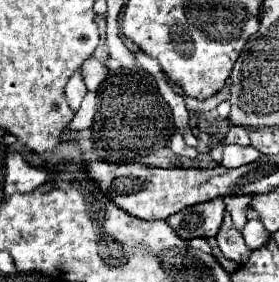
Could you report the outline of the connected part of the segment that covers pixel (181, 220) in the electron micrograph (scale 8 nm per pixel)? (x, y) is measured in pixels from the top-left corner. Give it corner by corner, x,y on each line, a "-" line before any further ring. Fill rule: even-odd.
212,199
194,207
186,207
180,213
174,213
168,219
168,225
182,239
214,237
222,225
222,217
224,217
222,199

